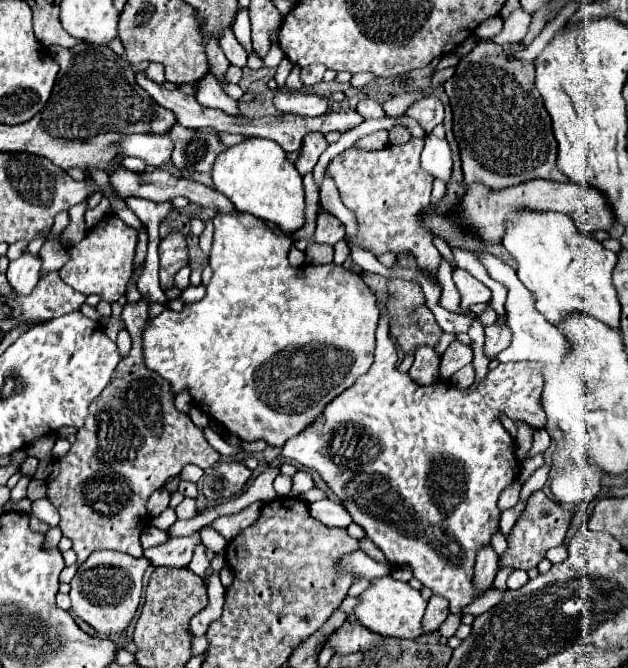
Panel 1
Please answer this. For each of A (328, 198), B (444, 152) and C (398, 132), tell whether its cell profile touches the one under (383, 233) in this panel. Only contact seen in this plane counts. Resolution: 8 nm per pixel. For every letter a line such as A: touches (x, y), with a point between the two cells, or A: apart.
A: touches (344, 205)
B: touches (420, 162)
C: touches (401, 144)

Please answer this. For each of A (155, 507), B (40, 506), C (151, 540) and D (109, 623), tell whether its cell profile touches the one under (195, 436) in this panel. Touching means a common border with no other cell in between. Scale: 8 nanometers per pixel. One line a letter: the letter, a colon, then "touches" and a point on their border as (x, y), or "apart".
A: touches (148, 498)
B: touches (55, 508)
C: touches (140, 534)
D: touches (111, 550)

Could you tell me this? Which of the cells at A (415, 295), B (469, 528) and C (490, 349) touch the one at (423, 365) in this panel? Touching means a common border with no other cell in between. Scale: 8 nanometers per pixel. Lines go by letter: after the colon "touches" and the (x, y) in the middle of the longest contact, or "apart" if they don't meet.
A: touches (422, 346)
B: touches (420, 384)
C: apart

